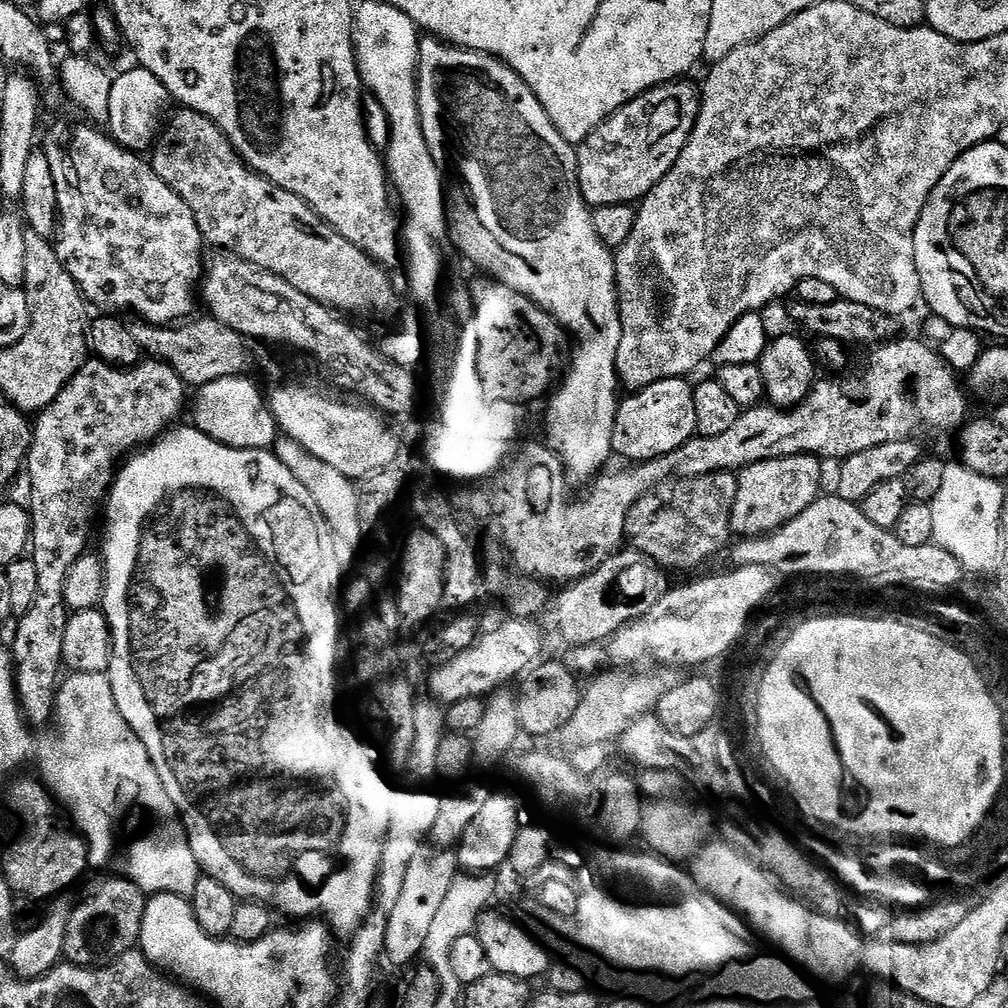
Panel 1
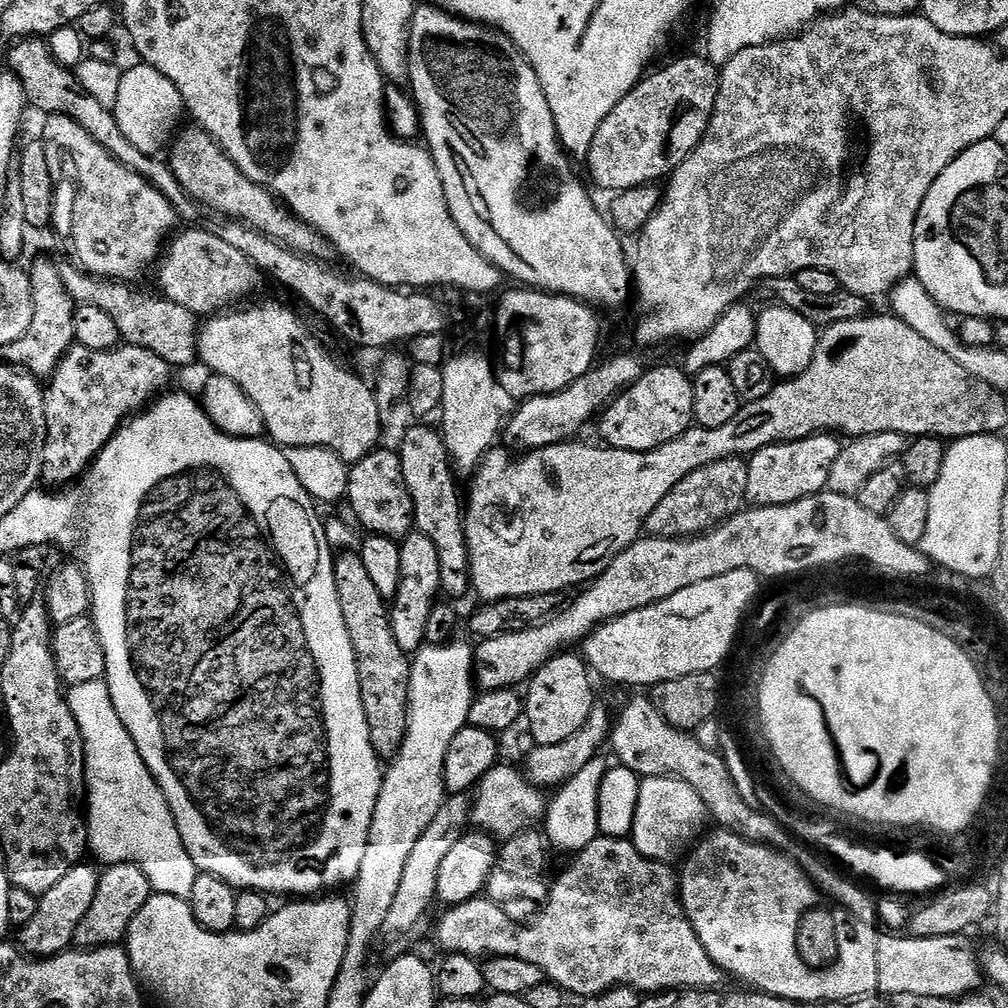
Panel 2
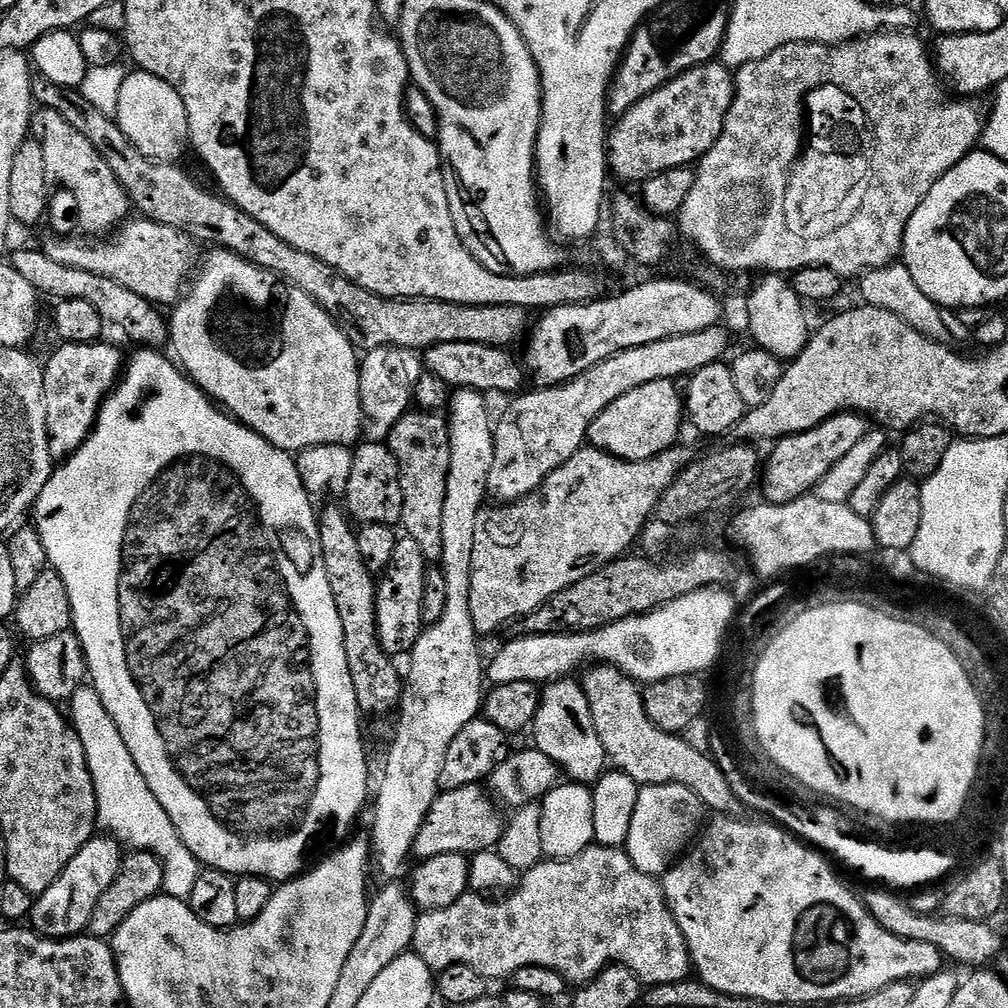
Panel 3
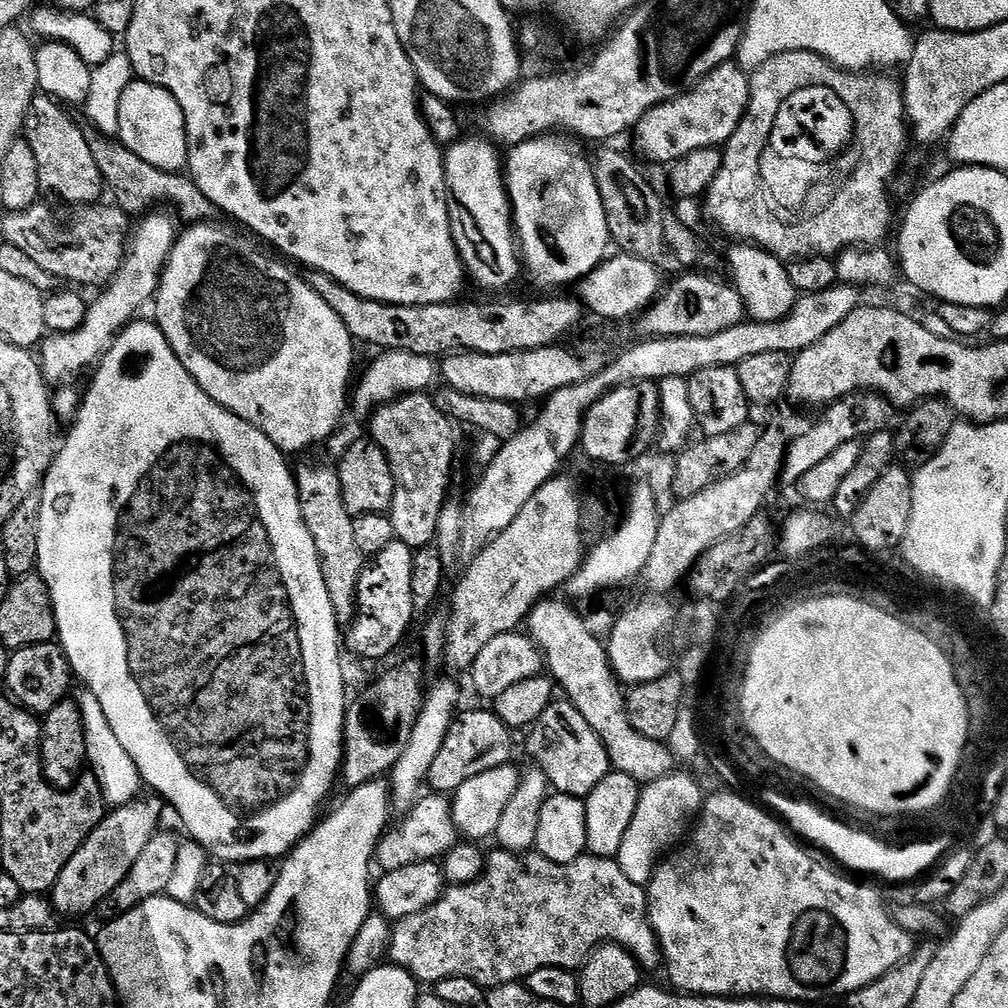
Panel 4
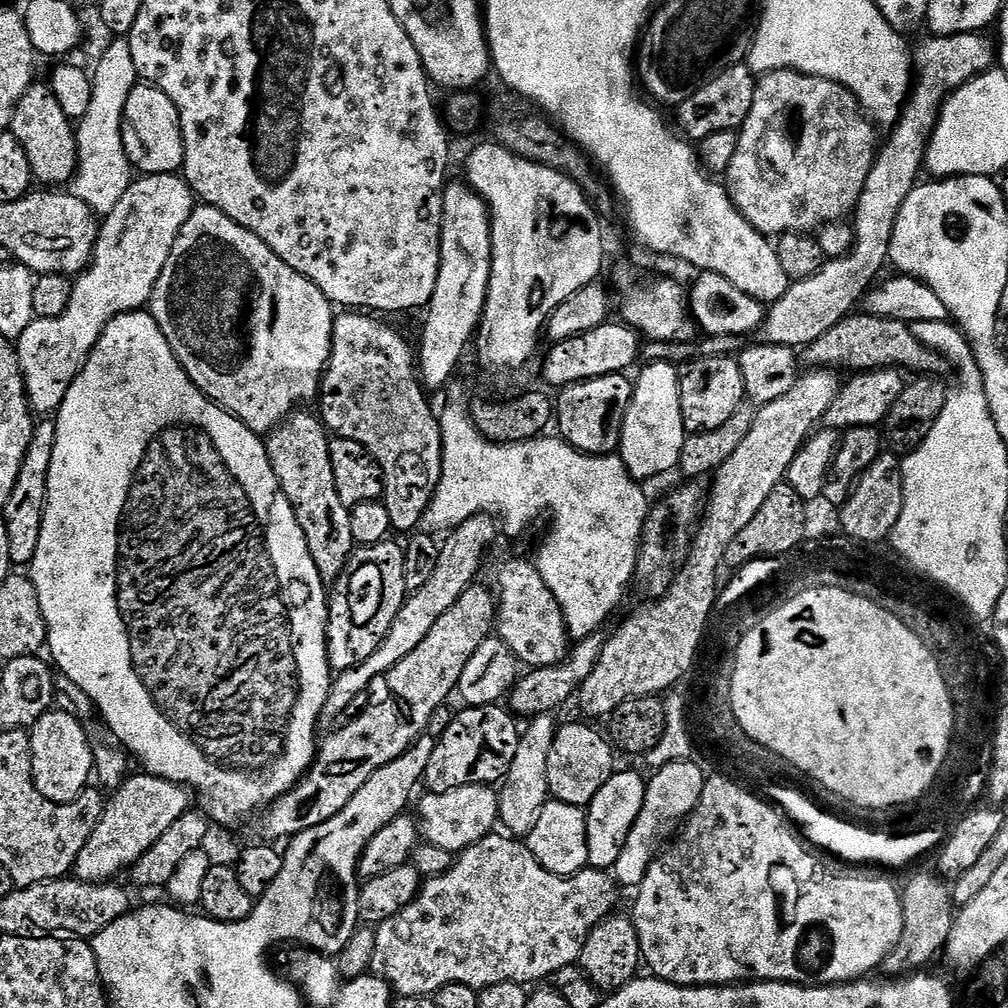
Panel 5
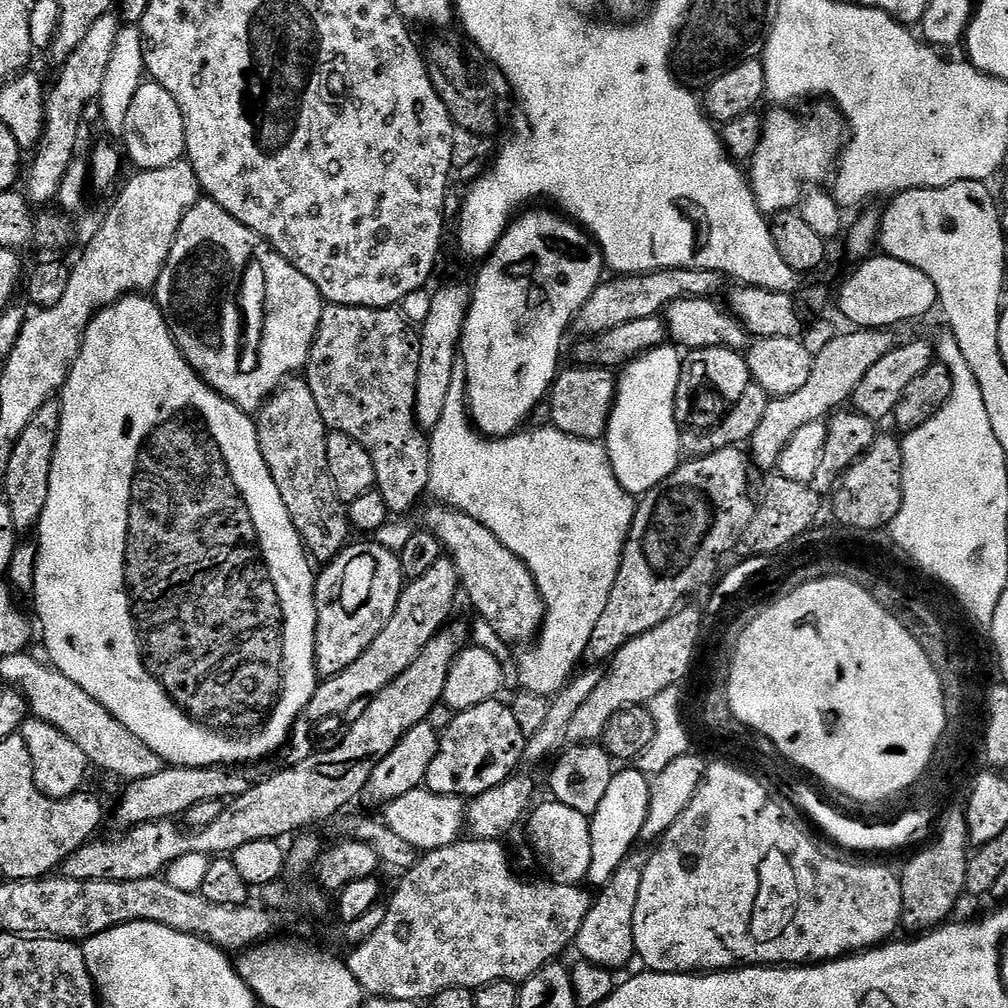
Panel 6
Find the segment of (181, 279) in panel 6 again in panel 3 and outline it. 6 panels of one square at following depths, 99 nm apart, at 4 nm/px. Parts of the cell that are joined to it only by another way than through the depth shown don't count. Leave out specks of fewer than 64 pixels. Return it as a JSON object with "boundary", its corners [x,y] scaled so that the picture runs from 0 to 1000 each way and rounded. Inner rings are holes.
{"boundary":[[[215,246],[207,251],[206,259],[202,262],[202,271],[189,279],[188,285],[170,307],[172,310],[171,313],[169,313],[169,344],[175,348],[174,356],[181,362],[182,368],[200,386],[203,393],[215,402],[221,403],[238,420],[255,429],[261,437],[281,448],[295,450],[320,440],[352,441],[358,436],[361,427],[359,395],[356,394],[358,358],[355,356],[355,346],[347,340],[343,331],[327,315],[327,312],[323,312],[323,308],[319,308],[315,300],[312,300],[312,296],[308,296],[285,278],[272,273],[268,268],[260,268],[244,260],[236,252],[225,250],[223,246]]]}

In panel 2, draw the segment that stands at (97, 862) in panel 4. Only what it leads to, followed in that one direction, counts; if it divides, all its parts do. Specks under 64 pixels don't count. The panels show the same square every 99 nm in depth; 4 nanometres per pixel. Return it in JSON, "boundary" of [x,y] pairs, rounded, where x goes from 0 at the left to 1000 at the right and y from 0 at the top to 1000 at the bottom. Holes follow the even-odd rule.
{"boundary":[[[87,855],[72,859],[69,867],[63,869],[51,883],[46,883],[46,887],[39,890],[34,911],[26,920],[19,922],[19,939],[33,950],[57,948],[60,944],[68,943],[75,932],[77,915],[85,911],[85,903],[89,903],[89,895],[93,895],[98,874],[99,865],[91,862]]]}

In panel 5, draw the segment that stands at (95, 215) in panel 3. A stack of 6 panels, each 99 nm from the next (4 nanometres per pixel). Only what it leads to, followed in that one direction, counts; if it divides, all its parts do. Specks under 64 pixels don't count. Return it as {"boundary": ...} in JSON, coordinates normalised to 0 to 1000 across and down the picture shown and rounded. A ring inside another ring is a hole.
{"boundary":[[[36,81],[26,89],[12,114],[12,135],[26,149],[30,157],[32,174],[44,185],[63,185],[74,175],[77,166],[75,158],[75,127],[59,104],[58,97],[47,82]]]}

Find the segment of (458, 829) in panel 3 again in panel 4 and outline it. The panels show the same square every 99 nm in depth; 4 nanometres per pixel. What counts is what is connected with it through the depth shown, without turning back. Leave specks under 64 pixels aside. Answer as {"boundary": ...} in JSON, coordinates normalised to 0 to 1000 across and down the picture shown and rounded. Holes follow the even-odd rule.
{"boundary":[[[421,788],[406,801],[397,821],[386,820],[373,840],[371,857],[378,866],[399,863],[403,859],[436,854],[454,836],[448,796],[440,788]]]}

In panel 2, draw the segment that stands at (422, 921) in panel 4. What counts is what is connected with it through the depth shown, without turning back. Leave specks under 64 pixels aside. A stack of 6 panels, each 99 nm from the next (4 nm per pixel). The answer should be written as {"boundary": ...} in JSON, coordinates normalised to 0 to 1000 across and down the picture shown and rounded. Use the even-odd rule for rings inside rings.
{"boundary":[[[595,827],[591,833],[585,835],[570,851],[572,853],[553,871],[552,875],[547,876],[544,890],[536,901],[539,902],[530,915],[522,918],[508,912],[506,909],[508,907],[503,902],[497,901],[497,899],[483,891],[463,893],[460,897],[447,898],[441,904],[444,906],[434,915],[434,935],[441,940],[439,943],[444,946],[458,946],[459,948],[470,948],[473,950],[502,948],[527,954],[530,958],[534,958],[535,961],[539,962],[541,969],[548,973],[548,975],[555,977],[561,985],[564,987],[569,986],[571,990],[576,991],[592,988],[609,979],[627,979],[636,986],[654,986],[656,984],[675,982],[680,979],[710,978],[715,975],[713,973],[715,968],[714,961],[704,948],[700,946],[699,939],[696,938],[695,933],[688,921],[688,917],[685,916],[682,907],[680,907],[679,898],[675,896],[674,870],[670,864],[667,865],[666,858],[643,853],[631,842],[631,838],[627,836],[626,832],[606,827]]]}

